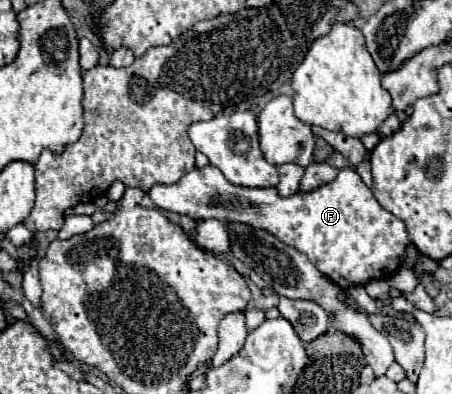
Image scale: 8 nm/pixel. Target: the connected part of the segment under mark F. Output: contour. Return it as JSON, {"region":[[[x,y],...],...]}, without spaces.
{"region":[[[206,165],[204,169],[196,167],[178,183],[152,187],[148,197],[158,209],[188,215],[192,219],[214,217],[218,221],[240,221],[256,229],[266,229],[282,243],[304,253],[312,265],[342,289],[394,273],[410,245],[404,221],[380,207],[356,169],[340,169],[334,181],[310,193],[296,193],[284,199],[276,195],[276,189],[232,185],[216,167]]]}

